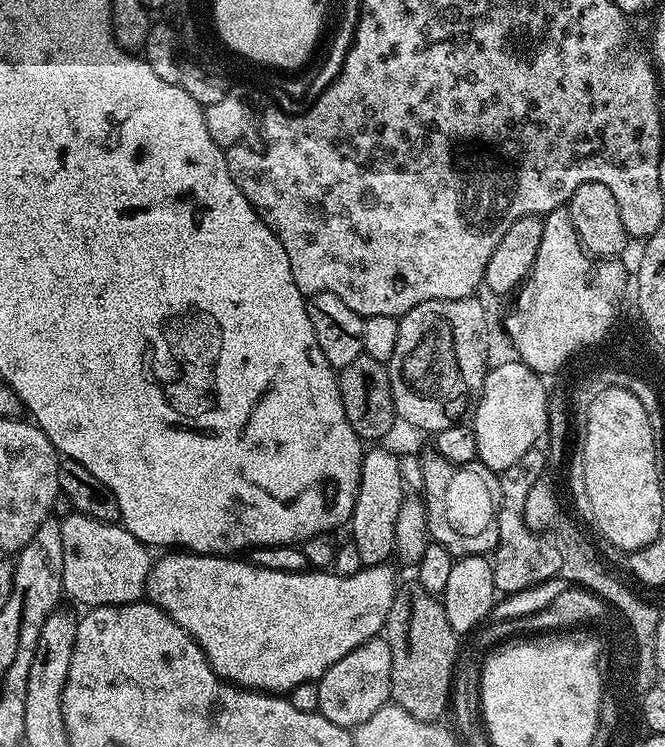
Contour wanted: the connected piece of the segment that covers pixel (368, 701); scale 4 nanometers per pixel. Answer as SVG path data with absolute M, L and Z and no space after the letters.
M373 638L362 642L346 658L338 658L326 674L316 684L318 690L319 713L330 722L349 730L366 722L370 714L377 712L383 704L389 703L392 695L392 659L390 646L383 638Z

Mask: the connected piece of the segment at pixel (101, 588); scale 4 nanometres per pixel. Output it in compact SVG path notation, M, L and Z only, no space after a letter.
M73 511L72 515L60 520L62 530L62 582L63 595L80 604L88 604L89 609L110 606L111 604L135 604L143 601L148 587L148 575L152 573L154 563L153 553L149 545L134 538L119 523L107 524L80 512Z

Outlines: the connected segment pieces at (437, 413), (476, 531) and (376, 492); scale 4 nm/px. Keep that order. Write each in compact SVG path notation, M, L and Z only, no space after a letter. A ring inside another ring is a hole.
M475 295L457 300L431 300L414 306L399 317L398 343L388 360L390 390L394 398L397 417L412 428L435 434L461 423L475 405L487 374L488 361L488 312Z
M429 450L419 457L422 472L422 499L428 512L428 535L437 544L441 544L453 557L483 556L496 551L498 543L498 476L479 462L466 465L451 464L442 454Z
M372 446L365 451L360 467L360 485L354 502L350 529L351 547L358 550L358 558L364 566L384 566L395 553L395 519L406 496L402 474L399 473L397 453L387 452L384 446Z

